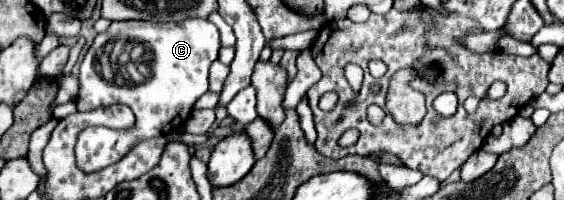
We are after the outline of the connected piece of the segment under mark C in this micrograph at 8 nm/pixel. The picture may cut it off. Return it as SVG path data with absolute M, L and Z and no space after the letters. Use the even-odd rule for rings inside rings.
M185 20L181 24L113 22L107 32L95 38L85 54L79 74L81 90L75 104L83 112L125 104L133 111L135 125L125 130L109 130L103 126L83 130L75 146L77 166L83 172L103 170L119 162L137 142L181 130L197 98L209 90L209 66L217 60L217 52L219 32L209 20ZM121 46L131 46L131 54L119 50ZM133 52L141 52L141 56L133 58ZM143 52L153 54L145 56Z

